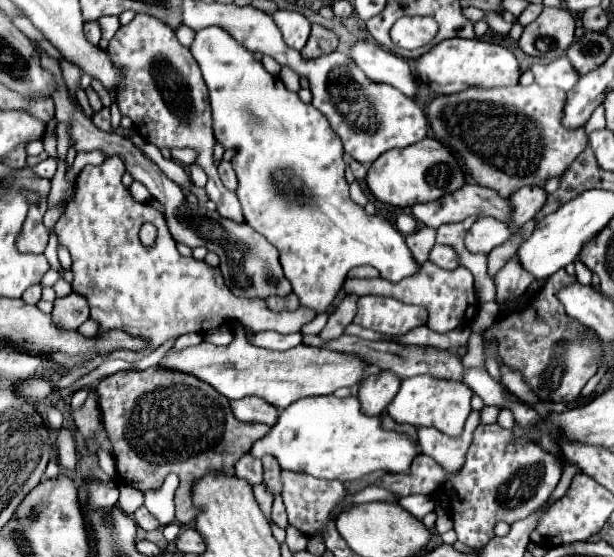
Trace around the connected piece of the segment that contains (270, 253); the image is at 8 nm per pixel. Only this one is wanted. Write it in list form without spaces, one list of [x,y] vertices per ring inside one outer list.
[[[37,48],[37,52],[41,54],[43,68],[47,68],[47,70],[51,70],[55,74],[55,80],[57,80],[57,90],[53,92],[55,116],[59,118],[59,122],[71,122],[71,146],[75,146],[79,152],[81,150],[85,150],[85,152],[103,150],[107,156],[119,156],[125,162],[125,168],[133,176],[133,180],[141,182],[151,192],[153,200],[157,200],[165,208],[165,222],[167,222],[167,228],[169,228],[173,240],[181,242],[181,244],[187,244],[191,248],[205,246],[207,250],[215,252],[221,258],[219,270],[221,270],[221,274],[223,274],[223,278],[227,282],[227,288],[235,296],[267,298],[267,296],[273,296],[273,294],[275,296],[287,296],[291,292],[291,284],[283,276],[283,270],[281,270],[281,264],[279,264],[279,254],[277,254],[275,246],[271,246],[267,242],[267,238],[263,238],[247,222],[229,222],[229,218],[219,218],[219,214],[209,212],[205,206],[189,204],[183,190],[181,190],[181,186],[171,182],[159,170],[159,166],[151,158],[147,158],[129,138],[123,138],[123,136],[113,134],[113,132],[97,130],[93,126],[93,122],[83,116],[81,106],[71,102],[67,86],[63,84],[63,78],[61,78],[59,62],[45,56],[39,48]]]

